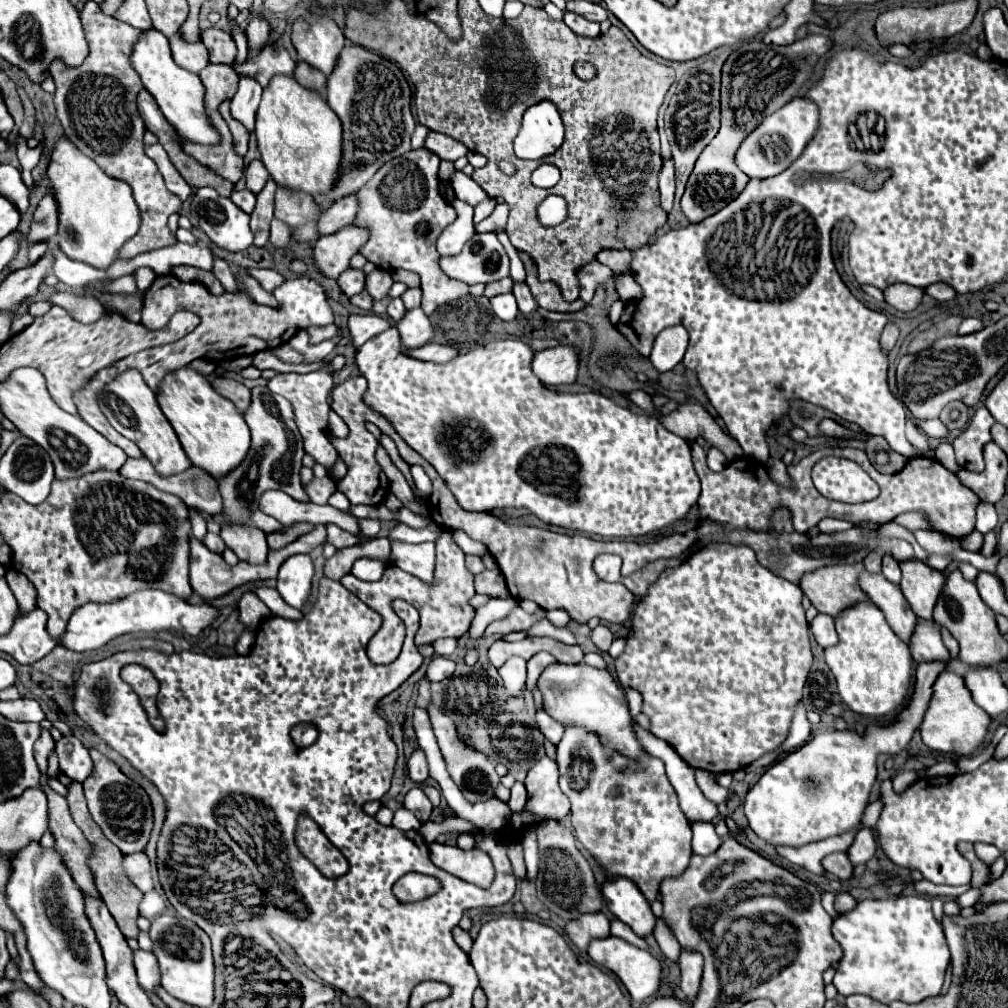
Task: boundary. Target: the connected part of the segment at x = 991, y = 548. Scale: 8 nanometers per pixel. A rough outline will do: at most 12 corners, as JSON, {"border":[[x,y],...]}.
{"border":[[996,533],[984,535],[980,555],[992,557],[996,551]]}

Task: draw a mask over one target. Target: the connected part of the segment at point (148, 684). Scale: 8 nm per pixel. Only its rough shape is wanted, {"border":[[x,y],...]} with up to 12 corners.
{"border":[[130,664],[120,676],[140,697],[152,725],[162,731],[156,697],[160,683],[143,666]]}

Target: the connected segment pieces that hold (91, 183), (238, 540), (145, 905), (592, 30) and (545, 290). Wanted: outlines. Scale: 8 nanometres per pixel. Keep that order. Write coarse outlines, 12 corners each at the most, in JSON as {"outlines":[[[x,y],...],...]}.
{"outlines":[[[52,151],[60,249],[108,269],[140,229],[126,181]],[[222,525],[220,537],[240,561],[268,559],[266,535],[254,525]],[[156,891],[146,893],[140,915],[150,919],[164,913],[166,899]],[[564,11],[564,23],[582,37],[598,37],[600,25]],[[518,251],[526,271],[526,283],[540,307],[562,313],[586,307],[578,299],[566,303],[560,287],[552,281],[540,283],[536,263]]]}

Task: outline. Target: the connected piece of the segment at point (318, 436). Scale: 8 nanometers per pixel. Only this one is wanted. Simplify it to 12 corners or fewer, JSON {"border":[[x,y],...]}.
{"border":[[332,369],[280,373],[272,393],[292,403],[306,453],[332,477],[326,439]]}

